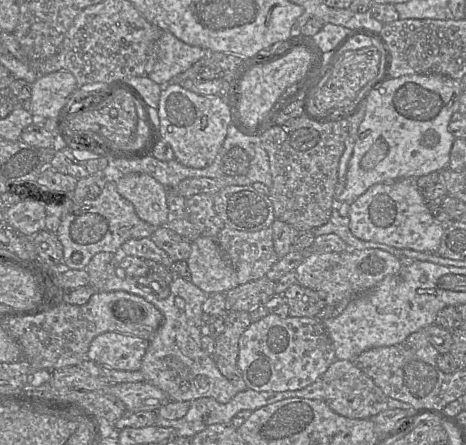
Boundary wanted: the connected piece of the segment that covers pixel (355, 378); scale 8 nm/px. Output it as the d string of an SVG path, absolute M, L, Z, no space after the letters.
M335 359L322 376L324 401L337 414L351 419L367 419L388 409L388 397L352 361Z

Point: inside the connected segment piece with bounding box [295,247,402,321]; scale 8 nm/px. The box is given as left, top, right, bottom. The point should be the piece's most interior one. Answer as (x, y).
(338, 277)

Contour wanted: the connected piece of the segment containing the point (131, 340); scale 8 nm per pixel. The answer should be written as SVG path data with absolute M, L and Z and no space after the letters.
M106 331L92 340L87 358L117 370L140 370L149 341L149 338Z

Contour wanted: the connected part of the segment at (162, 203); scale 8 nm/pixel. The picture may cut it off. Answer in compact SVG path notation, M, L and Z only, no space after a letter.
M146 173L115 174L118 193L134 207L138 217L154 227L164 226L168 219L166 188Z

